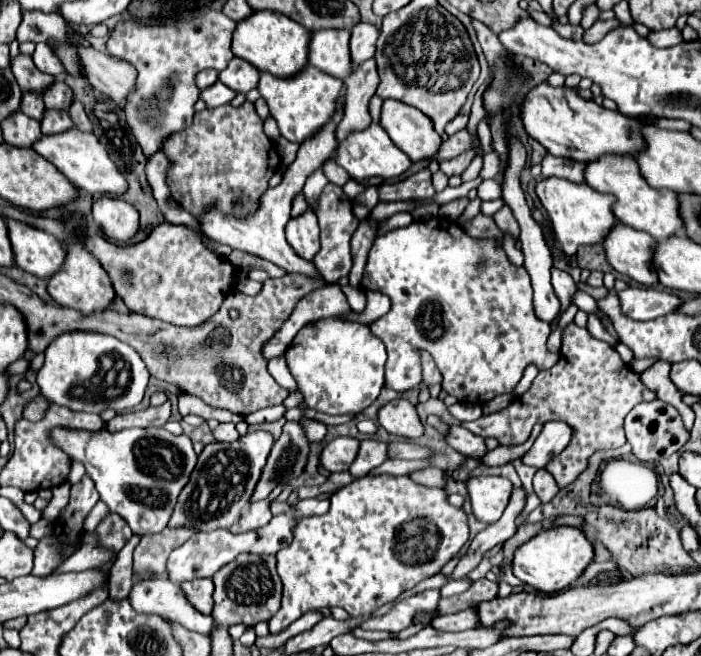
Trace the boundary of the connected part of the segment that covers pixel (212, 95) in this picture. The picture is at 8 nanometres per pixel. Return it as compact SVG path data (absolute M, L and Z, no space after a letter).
M217 81L207 91L201 91L201 99L207 103L207 107L219 107L223 103L231 103L235 99L235 95L237 93L231 91L229 87L225 87L221 81Z

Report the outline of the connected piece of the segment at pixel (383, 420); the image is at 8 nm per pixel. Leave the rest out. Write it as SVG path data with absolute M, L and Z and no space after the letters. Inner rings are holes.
M395 399L395 401L387 403L379 411L379 423L389 433L399 435L399 437L407 437L407 439L417 439L425 431L415 407L405 399Z

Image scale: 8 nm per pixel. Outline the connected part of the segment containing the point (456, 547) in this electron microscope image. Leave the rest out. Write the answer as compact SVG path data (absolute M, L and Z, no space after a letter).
M367 475L367 477L355 479L351 485L343 487L337 493L331 495L331 509L329 509L329 513L325 513L321 517L299 517L297 525L293 529L291 545L277 553L277 571L279 571L279 577L283 579L283 603L281 603L281 609L269 619L269 633L275 635L275 633L287 629L303 613L315 611L315 609L323 609L323 607L343 607L351 617L369 615L369 613L377 611L383 603L393 603L403 591L409 591L411 587L415 587L423 579L439 573L443 569L443 565L449 563L461 551L461 547L467 541L469 541L467 515L465 515L463 509L457 509L457 507L447 503L447 491L445 489L431 489L431 487L415 483L409 477L395 477L395 475Z

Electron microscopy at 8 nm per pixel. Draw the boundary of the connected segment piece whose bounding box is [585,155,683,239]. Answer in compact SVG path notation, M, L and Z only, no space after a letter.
M603 155L595 163L585 165L585 183L601 193L615 195L613 215L617 221L631 225L639 231L647 231L655 239L671 237L683 229L683 219L679 217L679 203L675 191L653 189L641 175L635 159L631 155Z

